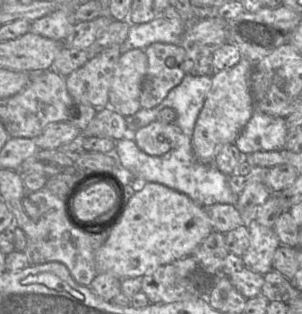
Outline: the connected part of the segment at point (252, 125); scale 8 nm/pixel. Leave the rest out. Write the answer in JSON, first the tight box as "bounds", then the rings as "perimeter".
{"bounds":[234,111,286,154],"perimeter":[[[255,111],[234,145],[245,154],[285,149],[286,130],[284,118]]]}

